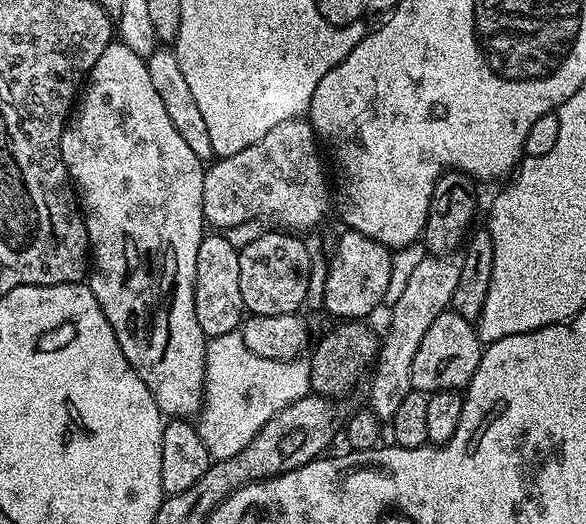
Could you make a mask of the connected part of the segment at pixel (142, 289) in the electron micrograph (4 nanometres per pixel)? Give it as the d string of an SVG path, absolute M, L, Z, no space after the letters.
M109 47L106 51L102 51L102 55L98 55L98 63L89 71L86 84L79 94L78 104L73 108L70 120L64 125L64 137L60 141L60 154L64 160L68 177L72 180L79 208L84 214L84 226L88 232L90 246L90 288L98 299L98 307L102 307L110 327L114 327L114 335L122 347L122 355L126 355L130 367L136 369L138 379L142 379L142 383L146 383L146 391L150 391L150 395L154 395L154 403L158 403L160 412L165 418L195 418L199 414L200 406L204 404L203 378L206 375L206 351L208 350L208 341L202 339L198 327L198 315L192 313L192 300L194 299L192 282L198 263L198 247L200 239L206 235L205 230L200 230L200 225L202 226L200 212L202 158L194 155L190 151L190 147L186 147L182 143L182 135L178 135L178 131L174 131L174 123L168 121L166 107L160 105L158 91L152 89L150 75L146 71L145 58L138 57L134 51L123 47Z

